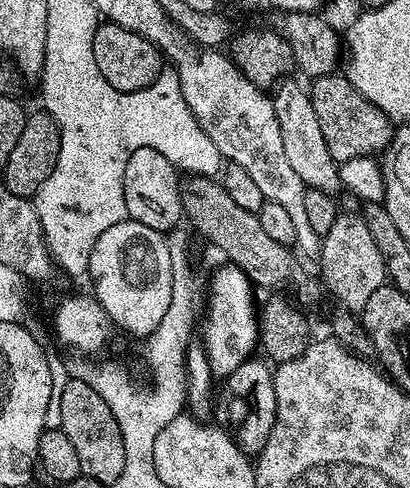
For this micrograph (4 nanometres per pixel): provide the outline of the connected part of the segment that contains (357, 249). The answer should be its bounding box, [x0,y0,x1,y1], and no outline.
[317,210,388,313]

